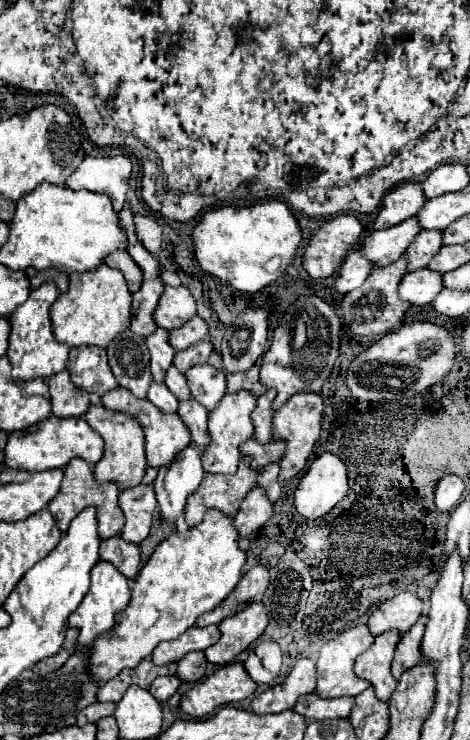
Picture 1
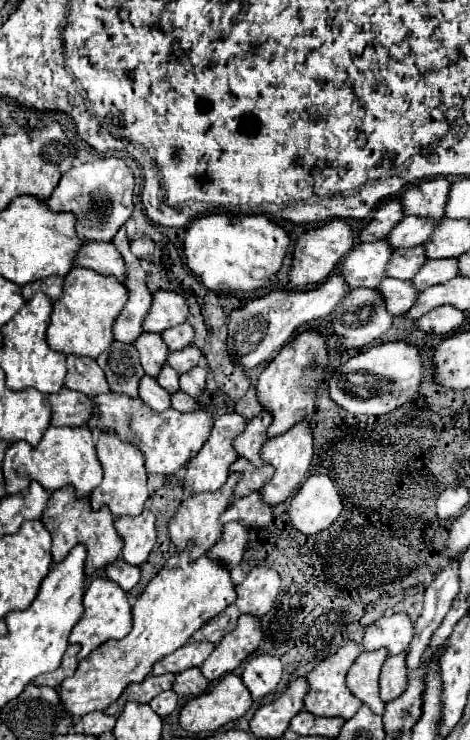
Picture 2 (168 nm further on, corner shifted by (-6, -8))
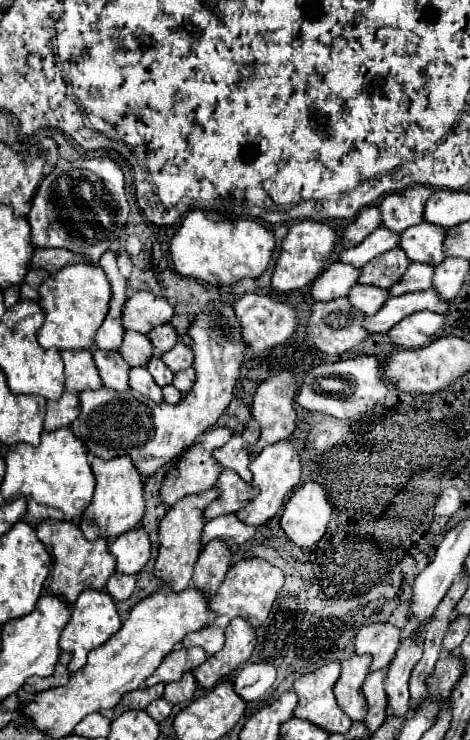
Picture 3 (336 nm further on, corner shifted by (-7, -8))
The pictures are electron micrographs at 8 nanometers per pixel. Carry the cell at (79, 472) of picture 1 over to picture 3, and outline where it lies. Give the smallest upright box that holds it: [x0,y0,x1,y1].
[37,520,115,606]

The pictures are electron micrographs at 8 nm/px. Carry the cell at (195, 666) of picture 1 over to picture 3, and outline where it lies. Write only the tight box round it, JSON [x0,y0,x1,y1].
[163,672,197,704]

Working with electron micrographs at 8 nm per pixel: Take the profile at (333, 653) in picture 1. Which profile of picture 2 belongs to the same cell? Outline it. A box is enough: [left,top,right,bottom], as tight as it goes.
[304,642,362,718]

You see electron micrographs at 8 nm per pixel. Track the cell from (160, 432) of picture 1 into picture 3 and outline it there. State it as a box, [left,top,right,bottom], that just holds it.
[71,300,247,476]

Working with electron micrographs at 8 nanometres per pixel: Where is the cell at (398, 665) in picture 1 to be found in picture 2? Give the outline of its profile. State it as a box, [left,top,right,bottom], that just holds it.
[380,652,408,702]

